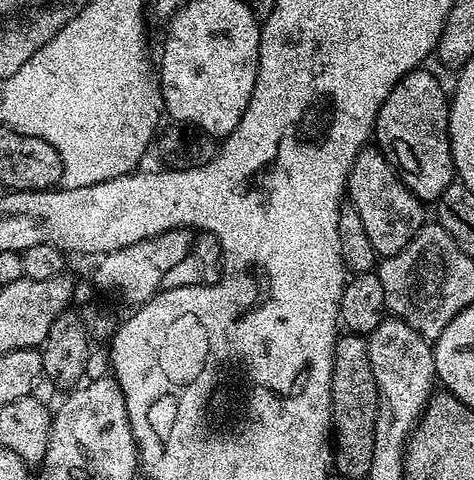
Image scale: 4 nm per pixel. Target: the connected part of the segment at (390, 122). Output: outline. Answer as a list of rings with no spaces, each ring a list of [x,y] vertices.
[[[425,70],[407,72],[376,112],[374,140],[400,173],[400,180],[421,202],[434,202],[454,182],[456,167],[448,137],[449,97]]]

